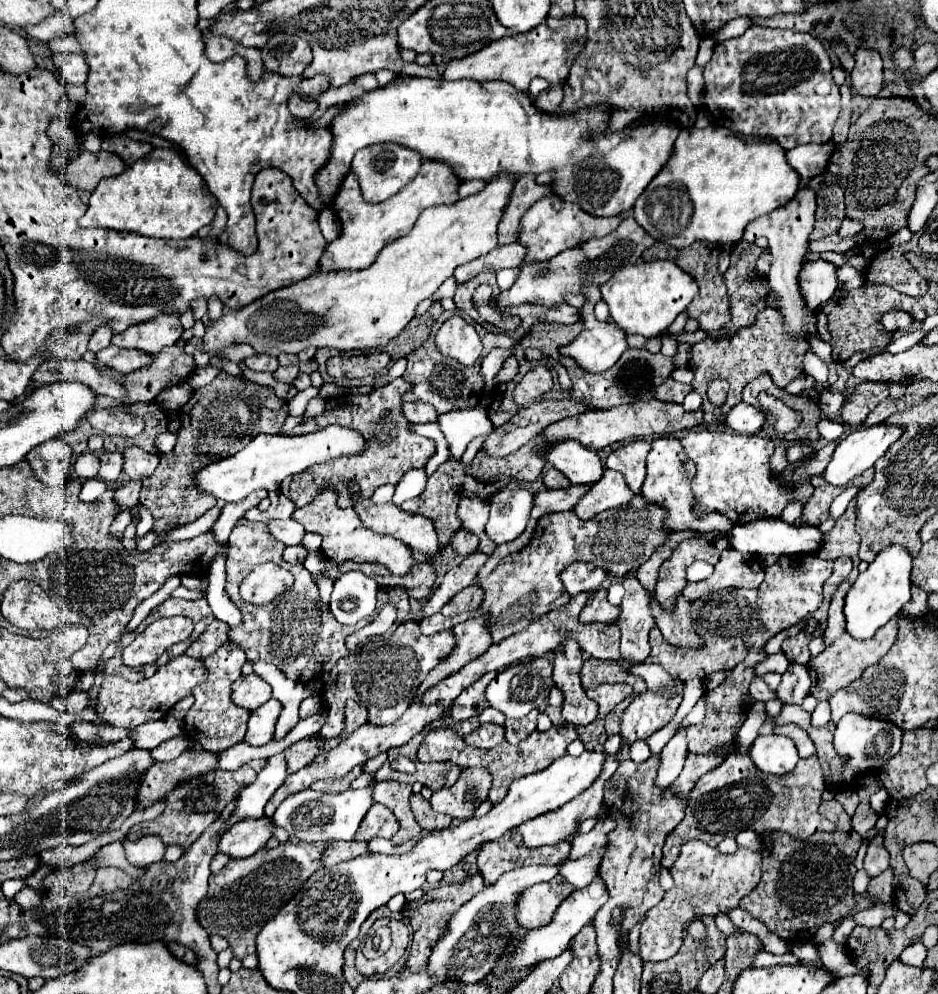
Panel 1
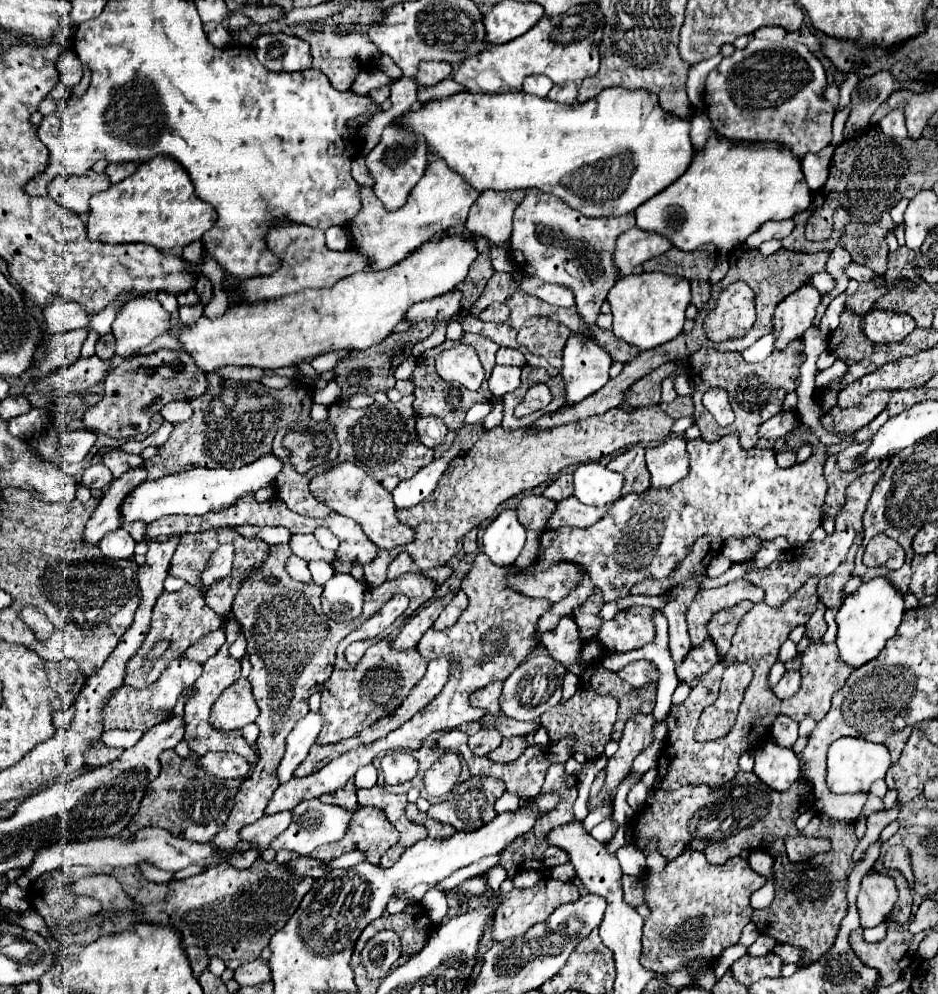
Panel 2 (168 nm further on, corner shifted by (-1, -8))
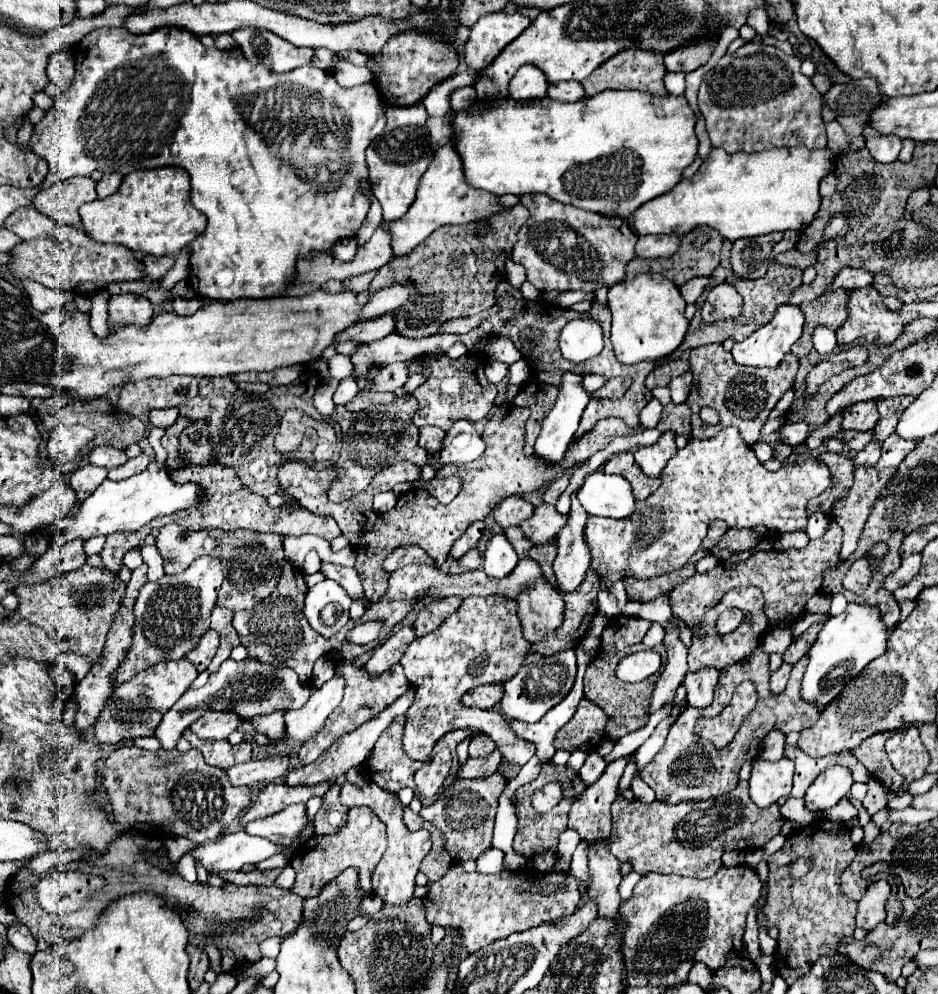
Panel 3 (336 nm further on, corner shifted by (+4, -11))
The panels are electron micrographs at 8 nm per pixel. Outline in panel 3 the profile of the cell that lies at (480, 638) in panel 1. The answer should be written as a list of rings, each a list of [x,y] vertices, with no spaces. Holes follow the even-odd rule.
[[[406,692],[406,694],[400,696],[392,706],[388,706],[388,710],[380,712],[372,722],[366,722],[364,726],[356,728],[354,732],[348,732],[348,734],[340,736],[314,764],[300,766],[300,768],[294,768],[292,772],[288,772],[286,784],[288,784],[288,786],[314,786],[314,784],[328,782],[328,784],[332,786],[332,784],[334,784],[338,778],[342,778],[350,768],[356,768],[356,766],[360,766],[360,764],[364,762],[364,758],[372,752],[372,748],[374,748],[378,736],[388,728],[388,722],[392,722],[392,718],[404,714],[404,712],[410,708],[412,698],[414,698],[414,694],[412,694],[412,692]]]

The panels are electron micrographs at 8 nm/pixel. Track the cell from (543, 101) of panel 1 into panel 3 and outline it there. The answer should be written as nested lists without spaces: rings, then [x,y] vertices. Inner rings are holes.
[[[566,80],[566,82],[552,82],[548,86],[548,96],[552,100],[560,102],[578,102],[584,98],[584,88],[576,80]]]

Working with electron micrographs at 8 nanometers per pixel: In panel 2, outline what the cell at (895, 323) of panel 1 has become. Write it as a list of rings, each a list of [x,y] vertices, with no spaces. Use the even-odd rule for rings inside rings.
[[[873,309],[865,315],[863,323],[863,333],[873,341],[873,343],[891,343],[891,341],[901,341],[909,331],[915,329],[915,321],[909,315],[897,315],[881,309]]]

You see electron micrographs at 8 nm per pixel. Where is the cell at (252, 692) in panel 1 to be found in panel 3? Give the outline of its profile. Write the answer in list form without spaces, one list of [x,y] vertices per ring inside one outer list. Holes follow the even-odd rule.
[[[206,712],[194,724],[190,724],[190,730],[202,740],[220,740],[228,738],[240,726],[240,722],[240,718],[228,712]]]

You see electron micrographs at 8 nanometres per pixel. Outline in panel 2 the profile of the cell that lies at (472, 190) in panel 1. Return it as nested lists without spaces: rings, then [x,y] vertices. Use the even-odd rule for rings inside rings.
[[[483,191],[469,211],[465,227],[491,243],[505,245],[511,235],[511,219],[525,191]]]

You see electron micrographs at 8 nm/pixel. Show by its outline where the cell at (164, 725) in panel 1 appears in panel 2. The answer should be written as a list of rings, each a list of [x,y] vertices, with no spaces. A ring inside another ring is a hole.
[[[103,731],[101,733],[101,741],[109,747],[119,747],[119,749],[129,749],[133,745],[137,745],[137,741],[141,739],[141,731]]]

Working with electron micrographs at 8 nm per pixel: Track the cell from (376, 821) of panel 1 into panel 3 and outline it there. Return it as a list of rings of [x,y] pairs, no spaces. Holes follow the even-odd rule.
[[[350,808],[348,812],[348,824],[340,830],[340,834],[334,836],[312,836],[300,848],[294,850],[290,866],[296,872],[294,886],[290,888],[294,894],[302,898],[318,896],[324,888],[324,884],[336,880],[336,876],[346,868],[358,870],[358,882],[356,886],[364,890],[364,894],[370,894],[372,888],[372,872],[376,864],[380,862],[386,848],[386,830],[380,818],[368,810],[368,808]]]

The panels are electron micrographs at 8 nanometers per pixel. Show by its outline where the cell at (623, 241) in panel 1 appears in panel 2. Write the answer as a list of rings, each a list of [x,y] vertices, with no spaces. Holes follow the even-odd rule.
[[[639,227],[625,231],[615,245],[617,247],[613,251],[613,261],[619,267],[621,277],[633,275],[635,269],[641,267],[645,261],[663,255],[671,249],[671,243],[663,235],[649,233]]]

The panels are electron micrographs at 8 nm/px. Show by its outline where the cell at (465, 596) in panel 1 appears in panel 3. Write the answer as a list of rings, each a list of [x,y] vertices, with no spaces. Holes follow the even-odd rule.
[[[448,596],[448,598],[434,598],[430,600],[418,614],[416,622],[414,622],[414,630],[416,630],[416,636],[424,636],[432,630],[436,630],[444,618],[448,618],[448,614],[456,612],[462,604],[462,598],[460,596]]]

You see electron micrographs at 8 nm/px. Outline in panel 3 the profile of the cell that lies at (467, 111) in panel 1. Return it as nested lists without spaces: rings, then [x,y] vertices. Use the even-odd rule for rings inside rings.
[[[604,90],[604,94],[596,94],[590,98],[582,98],[578,102],[572,104],[564,104],[564,102],[556,102],[550,98],[550,104],[544,102],[525,102],[524,104],[516,104],[516,102],[508,102],[500,100],[490,106],[476,106],[472,110],[462,110],[454,114],[454,122],[452,122],[452,130],[458,136],[456,148],[458,154],[462,156],[462,164],[464,164],[464,176],[466,182],[474,188],[480,190],[488,190],[496,196],[502,194],[514,194],[514,196],[524,196],[524,194],[548,194],[554,200],[562,202],[562,204],[572,204],[576,208],[584,208],[596,214],[604,214],[604,216],[618,216],[618,218],[628,218],[636,208],[640,208],[644,202],[662,196],[666,192],[670,192],[680,180],[682,180],[682,170],[686,166],[690,166],[698,154],[698,138],[694,132],[696,126],[696,114],[694,110],[688,106],[684,96],[654,96],[650,92],[640,92],[640,90]],[[652,122],[666,122],[664,128],[654,128]]]

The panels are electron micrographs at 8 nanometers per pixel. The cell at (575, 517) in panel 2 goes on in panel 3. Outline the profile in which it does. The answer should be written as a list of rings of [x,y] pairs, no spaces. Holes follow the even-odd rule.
[[[540,504],[528,520],[520,522],[520,528],[532,544],[546,544],[552,538],[556,538],[564,522],[566,516],[558,514],[552,504]]]

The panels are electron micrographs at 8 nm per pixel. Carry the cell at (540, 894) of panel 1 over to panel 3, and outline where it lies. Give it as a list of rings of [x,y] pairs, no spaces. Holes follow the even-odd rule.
[[[452,864],[448,872],[438,882],[428,882],[428,894],[424,896],[426,920],[428,924],[436,924],[442,928],[452,928],[460,934],[462,944],[472,954],[492,944],[498,938],[508,938],[514,932],[530,930],[542,922],[550,922],[562,916],[570,916],[580,902],[580,884],[570,874],[542,874],[536,870],[516,870],[502,874],[478,874],[464,872],[460,864]]]

